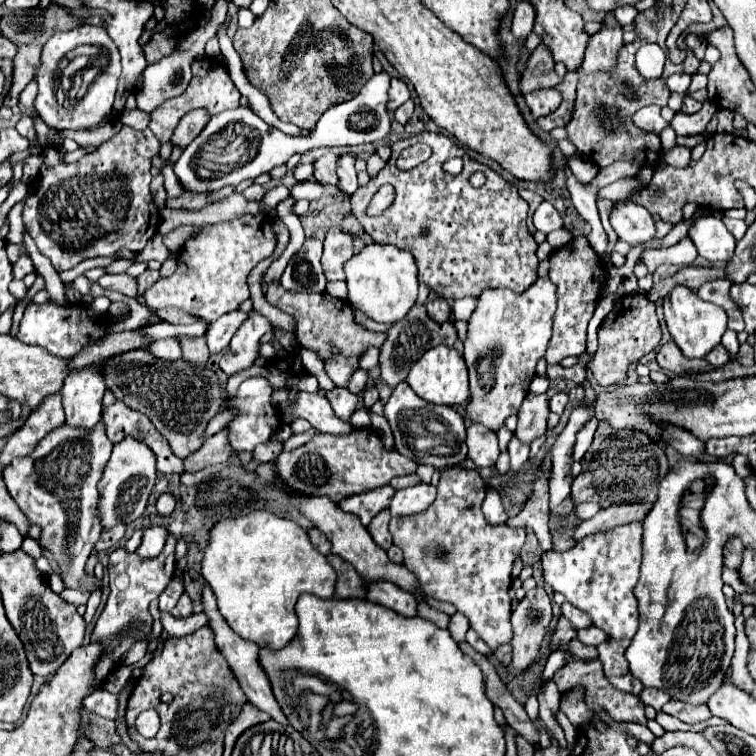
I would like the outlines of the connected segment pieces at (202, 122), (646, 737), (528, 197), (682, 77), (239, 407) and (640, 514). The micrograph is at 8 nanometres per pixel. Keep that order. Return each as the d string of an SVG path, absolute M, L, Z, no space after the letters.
M195 109L193 113L187 113L179 121L179 125L177 125L177 129L175 129L173 137L171 137L171 143L175 147L179 147L179 149L185 149L203 131L207 121L209 121L209 115L203 109Z
M623 723L625 729L629 729L637 739L641 739L643 743L653 743L655 735L645 727L645 725L633 725L633 723Z
M521 189L521 191L519 191L519 195L521 195L521 197L523 197L523 199L525 199L529 205L526 223L529 231L531 231L531 233L535 233L536 229L533 225L533 215L535 213L535 209L539 207L539 203L543 201L543 197L541 197L541 195L537 195L537 193L533 193L533 191L527 191L527 189Z
M675 73L675 75L669 75L669 77L667 77L667 87L669 87L669 91L687 93L689 83L691 83L691 75L685 75L685 73Z
M251 377L241 383L237 397L229 401L229 409L237 411L237 417L233 419L233 423L229 423L229 429L231 429L229 441L235 451L253 451L259 443L265 443L279 429L281 415L279 415L279 409L271 405L271 393L273 389L269 389L269 381L261 377L255 377L255 379Z
M623 503L623 505L611 505L607 509L601 509L593 519L583 521L575 529L575 539L579 541L585 535L599 533L613 529L617 525L629 525L633 521L643 521L645 515L651 511L651 503Z

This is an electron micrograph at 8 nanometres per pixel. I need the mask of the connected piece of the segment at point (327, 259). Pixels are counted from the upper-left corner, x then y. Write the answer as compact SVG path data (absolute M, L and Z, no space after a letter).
M331 227L325 237L325 247L323 247L323 271L327 281L343 281L343 265L355 255L353 251L353 241L355 235L351 231Z

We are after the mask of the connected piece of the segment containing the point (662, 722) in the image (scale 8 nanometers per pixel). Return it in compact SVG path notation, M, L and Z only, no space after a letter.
M658 711L655 720L665 731L693 731L701 732L707 726L718 726L726 725L727 721L724 719L719 719L719 717L711 717L709 720L695 724L689 725L683 723L679 719L663 713L663 711Z

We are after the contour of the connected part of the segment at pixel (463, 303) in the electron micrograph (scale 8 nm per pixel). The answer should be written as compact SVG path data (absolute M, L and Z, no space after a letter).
M465 297L465 299L455 301L455 303L453 303L453 315L455 315L455 319L467 321L467 319L471 317L473 309L475 309L475 303L477 303L475 297Z

